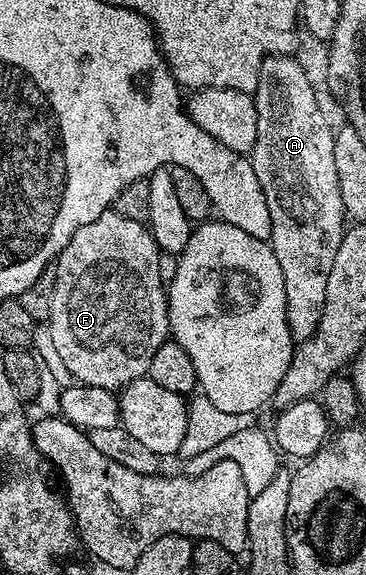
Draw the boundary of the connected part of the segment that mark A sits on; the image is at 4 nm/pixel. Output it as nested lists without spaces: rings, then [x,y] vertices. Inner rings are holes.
[[[276,55],[263,60],[253,94],[257,107],[257,143],[250,151],[249,160],[257,175],[257,183],[261,183],[261,191],[265,191],[265,203],[269,203],[269,244],[273,255],[277,255],[277,263],[281,263],[281,276],[285,279],[289,331],[292,338],[300,342],[310,339],[319,326],[325,303],[325,283],[329,283],[333,258],[337,255],[337,247],[341,247],[343,242],[345,214],[337,179],[337,163],[333,163],[336,130],[331,129],[319,106],[319,97],[315,94],[310,75],[303,70],[302,63],[295,59],[291,55]]]

